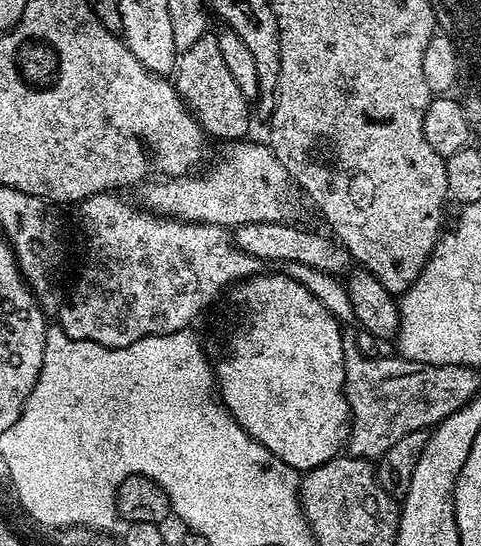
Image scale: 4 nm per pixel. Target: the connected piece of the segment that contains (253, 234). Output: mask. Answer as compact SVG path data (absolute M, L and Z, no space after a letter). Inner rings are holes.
M268 221L267 223L247 223L236 226L231 236L237 242L237 248L256 257L260 262L278 261L284 263L294 261L303 263L312 269L327 271L331 275L341 277L348 274L351 269L351 258L344 245L332 236L324 237L313 229L300 229L294 223L284 221ZM350 265L350 267L349 267Z

